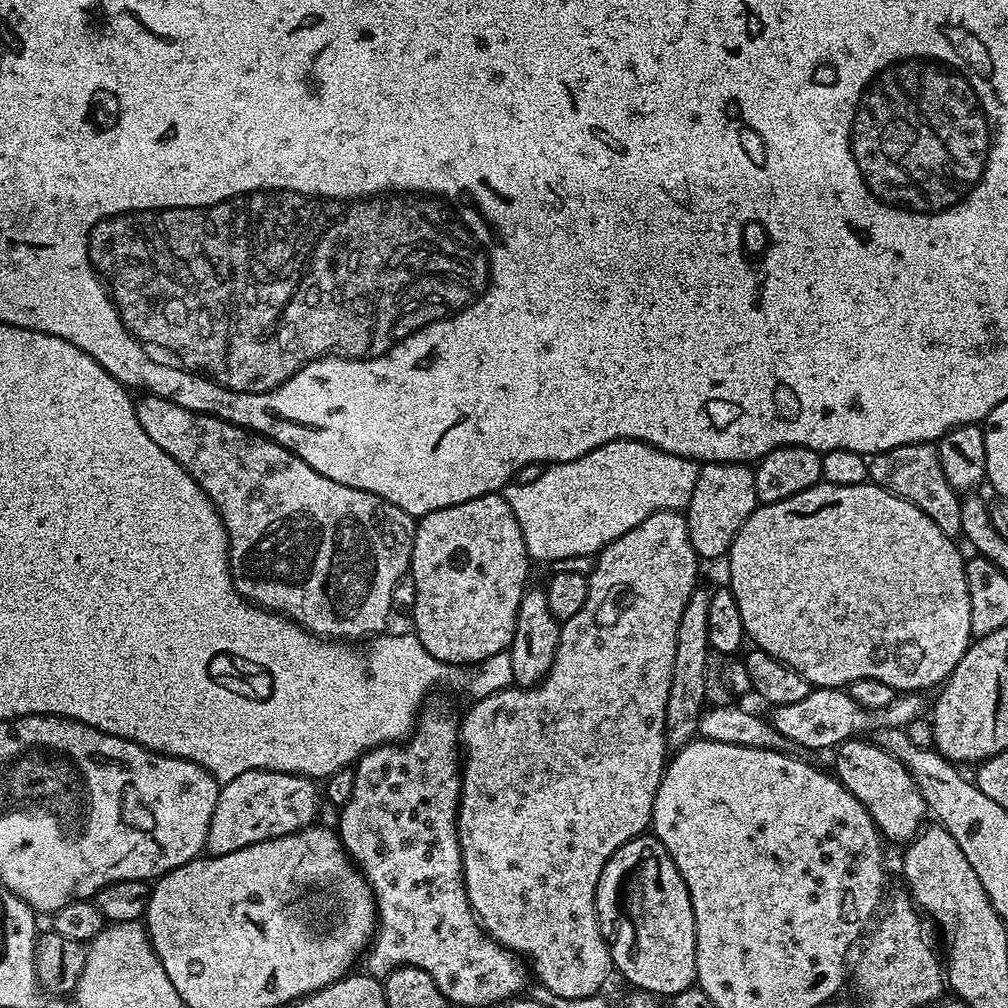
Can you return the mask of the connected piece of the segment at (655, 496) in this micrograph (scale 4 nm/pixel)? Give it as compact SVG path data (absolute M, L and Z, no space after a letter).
M640 440L606 442L565 464L550 464L525 484L504 485L504 501L514 510L533 561L595 557L605 544L622 538L655 512L687 509L701 465L658 450Z

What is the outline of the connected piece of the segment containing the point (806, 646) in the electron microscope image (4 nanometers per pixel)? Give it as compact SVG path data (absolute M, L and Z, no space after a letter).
M821 482L810 490L802 490L802 494L794 494L782 502L760 504L752 511L742 530L738 530L726 557L726 584L732 589L734 602L738 602L738 614L742 614L745 637L751 643L753 640L756 643L753 645L759 651L798 670L798 674L802 674L809 684L818 688L847 689L849 684L858 682L858 678L878 678L878 682L886 682L886 686L896 689L897 693L916 694L924 690L920 688L935 689L943 685L974 639L970 630L970 594L964 573L966 560L960 557L956 543L953 537L934 526L934 522L930 522L930 518L926 518L918 506L898 498L877 484L865 482L858 486L834 486Z

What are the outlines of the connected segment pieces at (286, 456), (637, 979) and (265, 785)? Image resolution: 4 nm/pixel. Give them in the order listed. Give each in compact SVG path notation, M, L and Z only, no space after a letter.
M144 394L141 400L135 401L138 422L142 422L142 430L150 434L150 439L158 442L186 474L190 474L202 486L202 490L214 502L218 514L224 523L224 529L228 535L228 565L234 586L243 600L249 600L260 608L267 608L273 612L287 616L289 620L300 624L307 632L325 638L343 638L348 642L356 642L359 636L371 638L383 633L388 624L388 615L392 612L392 595L396 592L396 583L405 579L412 563L412 547L414 546L414 534L416 533L416 520L406 510L394 506L394 502L386 502L386 498L378 498L378 494L370 494L366 490L358 490L354 486L346 486L342 482L334 482L334 478L326 478L326 474L318 474L314 466L302 462L298 454L290 449L283 448L278 442L268 439L246 428L239 428L228 420L222 420L218 416L210 416L207 412L191 412L186 406L178 406L172 400L164 400L161 396Z
M654 834L634 837L606 862L596 887L596 917L612 955L613 969L621 972L633 989L651 992L657 998L671 998L696 984L696 923L690 894L666 846Z
M268 768L238 774L238 778L223 785L218 794L214 818L210 818L210 830L204 843L207 855L234 854L234 850L298 832L309 827L315 816L317 819L321 808L322 796L317 781L311 776L272 772Z

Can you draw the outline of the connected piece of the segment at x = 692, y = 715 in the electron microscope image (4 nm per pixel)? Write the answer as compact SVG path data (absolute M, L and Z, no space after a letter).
M697 587L692 597L686 602L686 610L682 610L682 618L678 622L678 638L674 642L674 670L670 682L670 698L666 706L668 719L668 746L675 750L683 744L689 744L698 732L700 713L706 707L704 687L708 684L708 656L710 657L710 598L712 592Z

